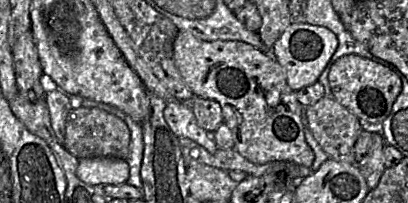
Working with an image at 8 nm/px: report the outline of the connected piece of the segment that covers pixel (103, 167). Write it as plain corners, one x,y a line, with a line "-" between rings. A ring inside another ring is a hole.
97,157
79,159
76,169
77,177
92,186
124,184
130,176
126,160

